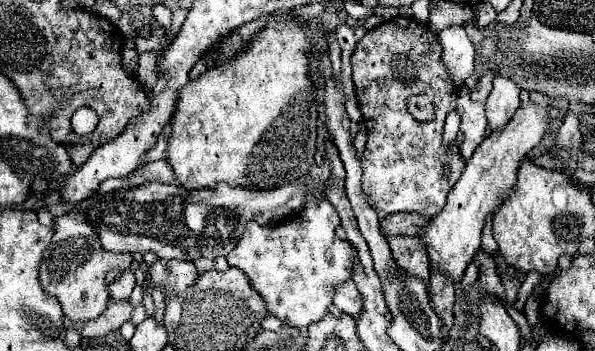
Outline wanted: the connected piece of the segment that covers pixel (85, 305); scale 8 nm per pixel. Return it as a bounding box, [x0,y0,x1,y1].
[39,210,133,324]

